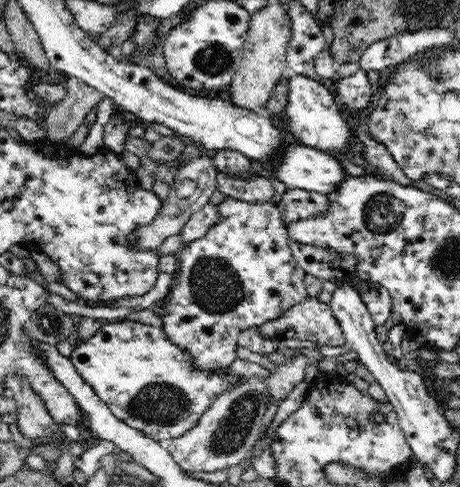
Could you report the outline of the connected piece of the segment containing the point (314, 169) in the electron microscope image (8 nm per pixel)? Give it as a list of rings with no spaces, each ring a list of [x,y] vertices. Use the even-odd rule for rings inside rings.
[[[293,142],[285,146],[285,156],[281,156],[281,164],[273,168],[273,176],[285,183],[288,189],[319,192],[325,196],[329,192],[335,192],[347,180],[340,158]]]

